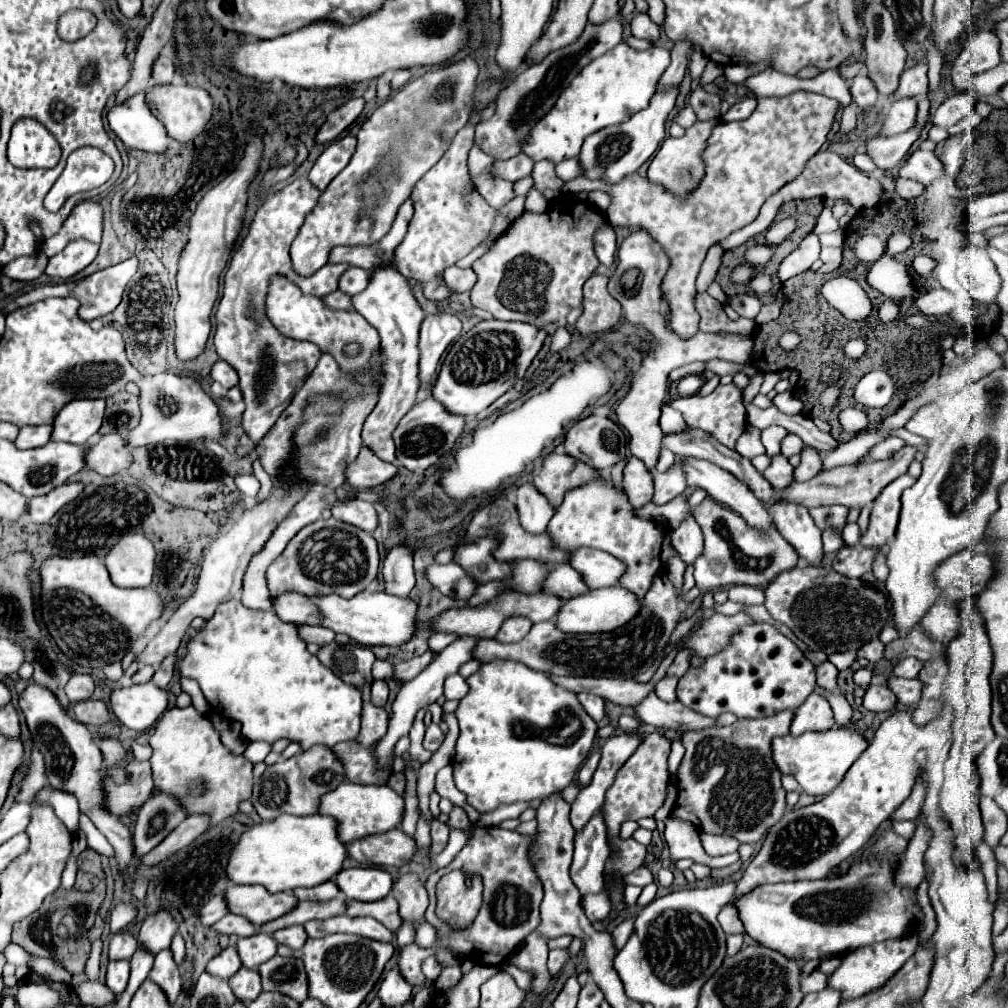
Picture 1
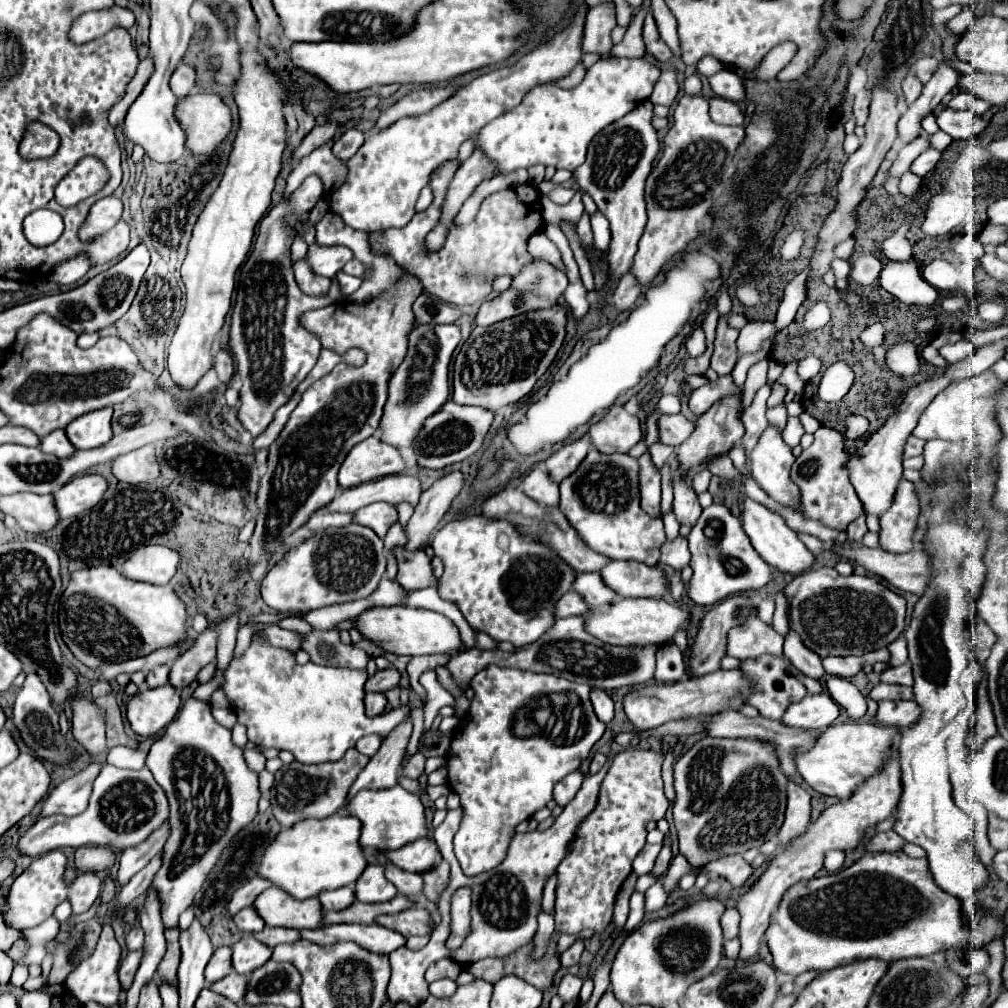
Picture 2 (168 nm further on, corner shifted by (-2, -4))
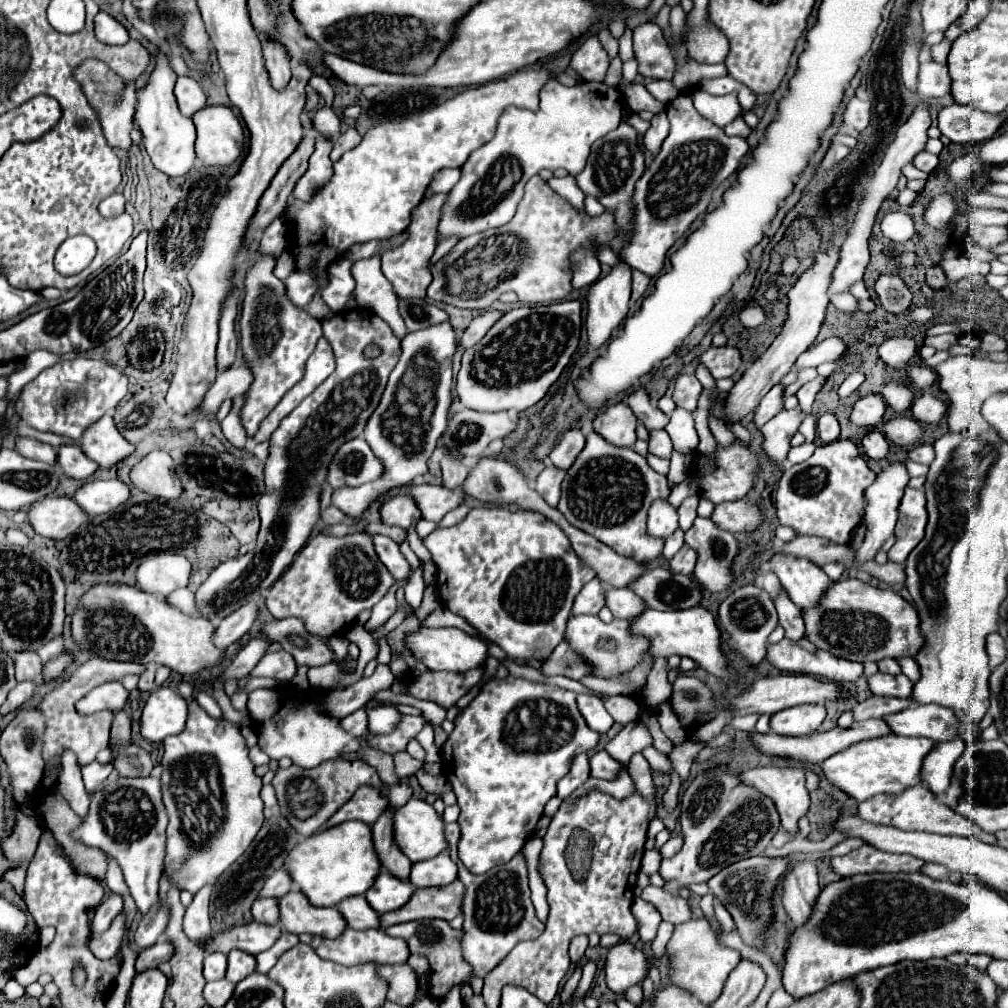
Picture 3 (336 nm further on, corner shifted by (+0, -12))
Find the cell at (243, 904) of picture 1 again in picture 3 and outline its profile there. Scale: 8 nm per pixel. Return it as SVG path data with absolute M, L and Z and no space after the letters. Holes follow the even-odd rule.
M297 890L281 896L277 906L279 924L285 932L333 938L345 930L345 920L335 908L313 908Z

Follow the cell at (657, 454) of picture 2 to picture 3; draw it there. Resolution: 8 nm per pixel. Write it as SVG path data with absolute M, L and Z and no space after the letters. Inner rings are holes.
M649 432L649 452L655 454L657 458L671 458L673 452L673 444L669 440L667 432Z

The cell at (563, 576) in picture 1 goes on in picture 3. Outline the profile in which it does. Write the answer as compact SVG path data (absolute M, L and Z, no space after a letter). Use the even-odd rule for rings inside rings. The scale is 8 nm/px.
M605 588L605 606L613 612L613 618L633 618L637 612L645 610L645 604L633 596L627 588Z

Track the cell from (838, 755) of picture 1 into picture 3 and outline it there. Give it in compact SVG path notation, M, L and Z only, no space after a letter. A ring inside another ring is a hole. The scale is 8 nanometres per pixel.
M887 734L871 740L861 740L835 756L829 756L821 764L821 772L825 780L839 790L843 790L847 796L855 798L857 802L865 802L877 794L885 792L903 792L909 786L919 784L919 768L921 760L925 758L925 752L933 748L935 742L925 738L907 738L897 734Z

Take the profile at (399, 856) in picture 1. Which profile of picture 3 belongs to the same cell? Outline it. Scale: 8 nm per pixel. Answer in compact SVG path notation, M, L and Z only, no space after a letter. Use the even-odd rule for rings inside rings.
M441 852L431 860L421 860L413 864L409 878L415 888L445 886L457 878L457 864L449 858L447 852Z

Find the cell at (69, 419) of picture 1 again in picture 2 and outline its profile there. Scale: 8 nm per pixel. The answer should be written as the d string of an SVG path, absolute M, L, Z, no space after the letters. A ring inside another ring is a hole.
M103 408L73 420L65 428L73 446L77 450L91 450L91 448L99 448L107 444L113 438L111 414L113 414L113 408Z

